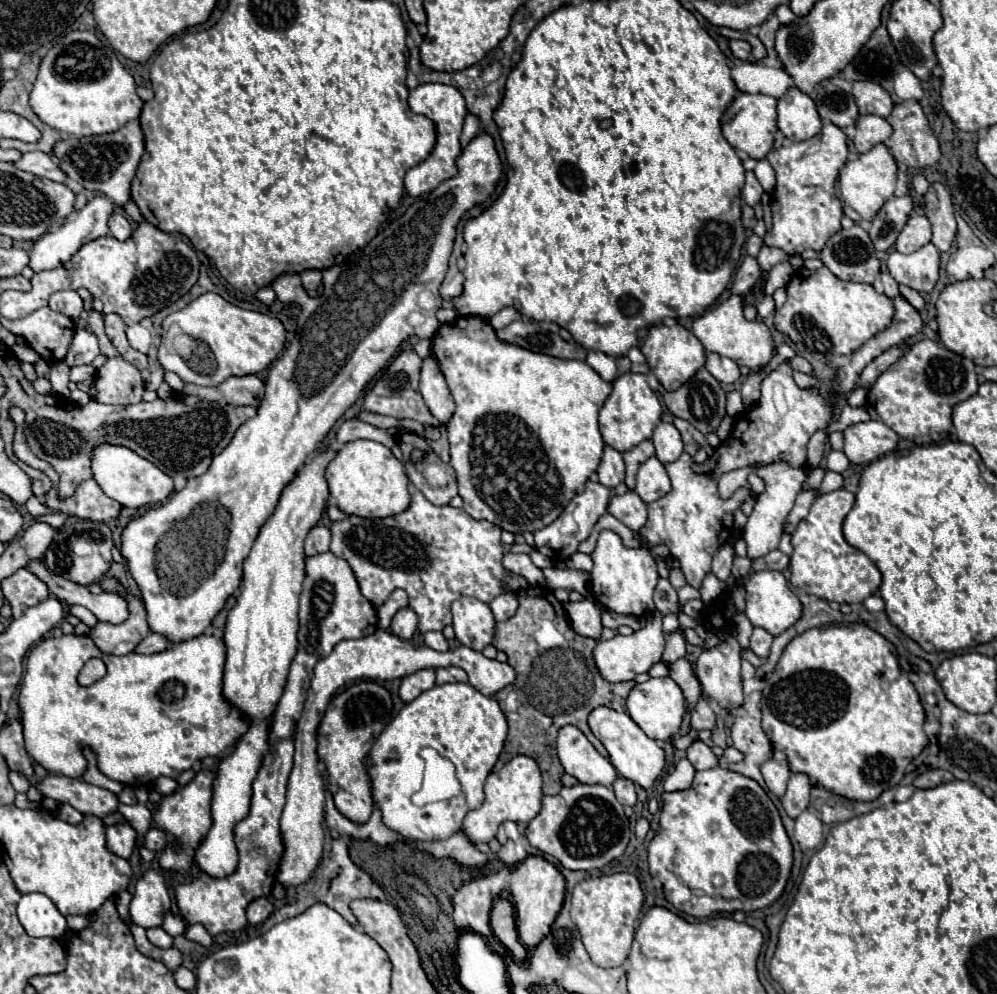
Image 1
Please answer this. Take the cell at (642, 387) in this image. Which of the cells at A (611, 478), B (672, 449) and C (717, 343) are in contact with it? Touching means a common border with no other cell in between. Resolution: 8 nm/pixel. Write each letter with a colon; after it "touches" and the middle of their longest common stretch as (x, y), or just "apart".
A: touches (614, 448)
B: touches (654, 428)
C: apart

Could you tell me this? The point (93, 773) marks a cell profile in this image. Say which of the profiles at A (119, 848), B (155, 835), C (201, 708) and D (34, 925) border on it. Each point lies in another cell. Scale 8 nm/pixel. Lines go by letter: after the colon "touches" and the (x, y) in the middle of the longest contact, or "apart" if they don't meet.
A: apart
B: apart
C: touches (96, 765)
D: apart

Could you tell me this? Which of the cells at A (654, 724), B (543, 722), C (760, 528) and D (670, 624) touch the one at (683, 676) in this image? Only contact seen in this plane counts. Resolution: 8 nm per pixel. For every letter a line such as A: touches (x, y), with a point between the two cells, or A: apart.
A: touches (680, 689)
B: apart
C: apart
D: apart

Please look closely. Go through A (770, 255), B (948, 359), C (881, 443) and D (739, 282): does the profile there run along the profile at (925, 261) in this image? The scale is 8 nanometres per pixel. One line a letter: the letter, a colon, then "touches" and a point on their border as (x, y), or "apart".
A: apart
B: apart
C: apart
D: apart

